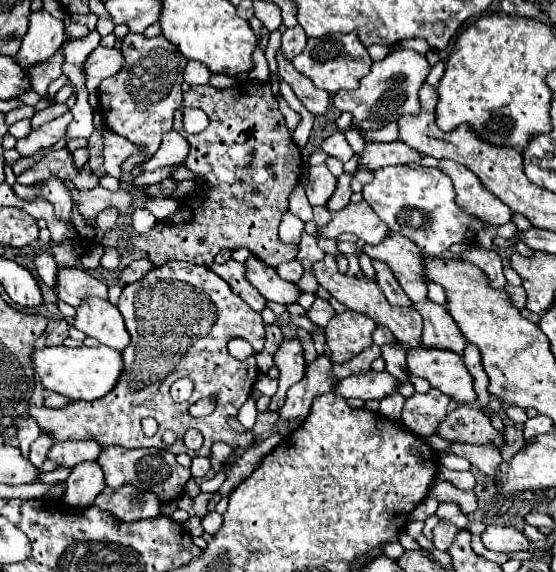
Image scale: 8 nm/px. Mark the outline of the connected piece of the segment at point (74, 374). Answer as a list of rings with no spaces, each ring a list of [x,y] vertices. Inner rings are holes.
[[[54,346],[42,348],[32,352],[34,370],[42,382],[42,386],[50,392],[58,392],[72,400],[98,400],[114,390],[116,382],[122,376],[122,356],[118,350],[108,346],[98,348],[68,348],[68,346]]]

